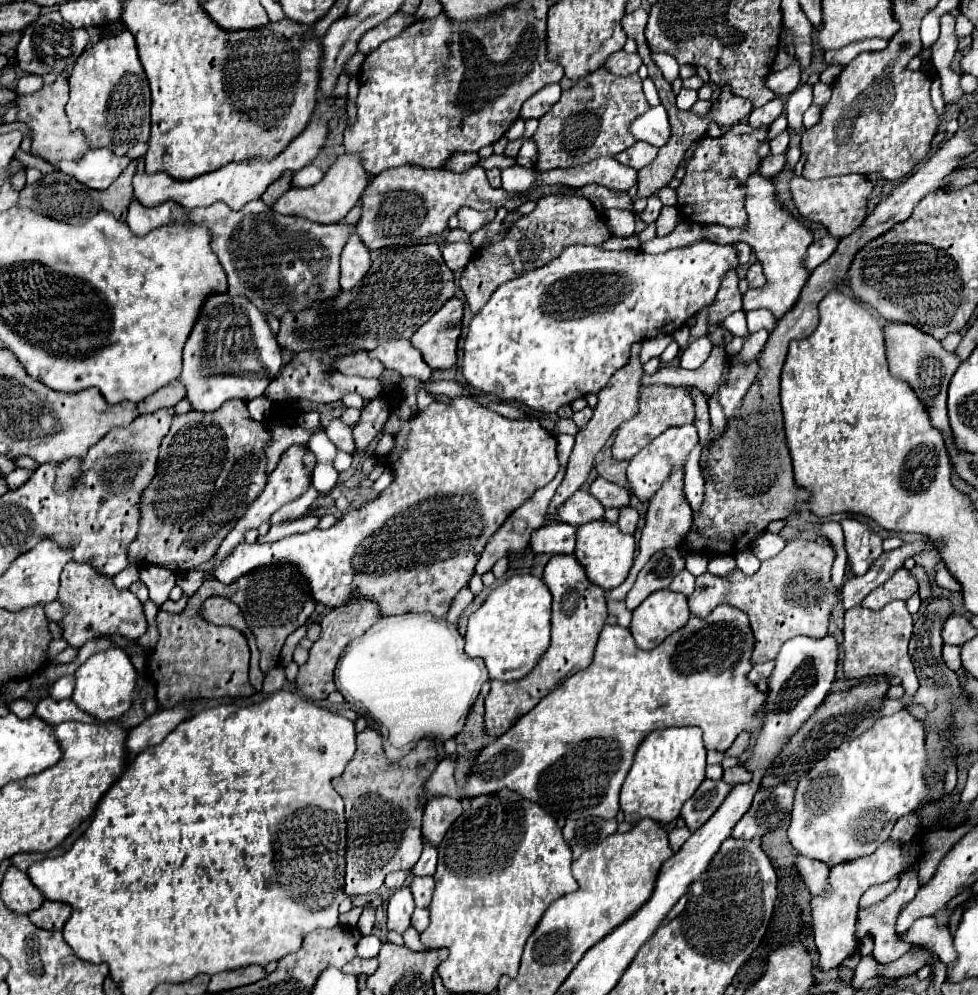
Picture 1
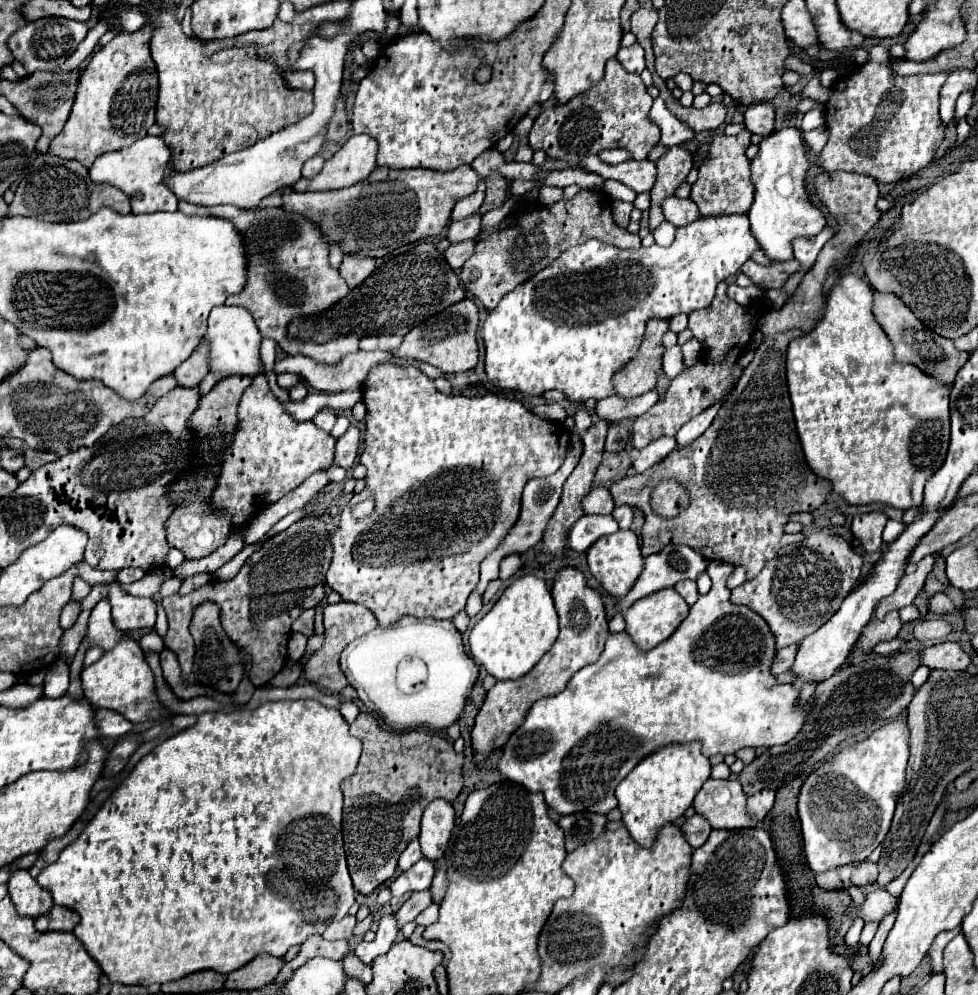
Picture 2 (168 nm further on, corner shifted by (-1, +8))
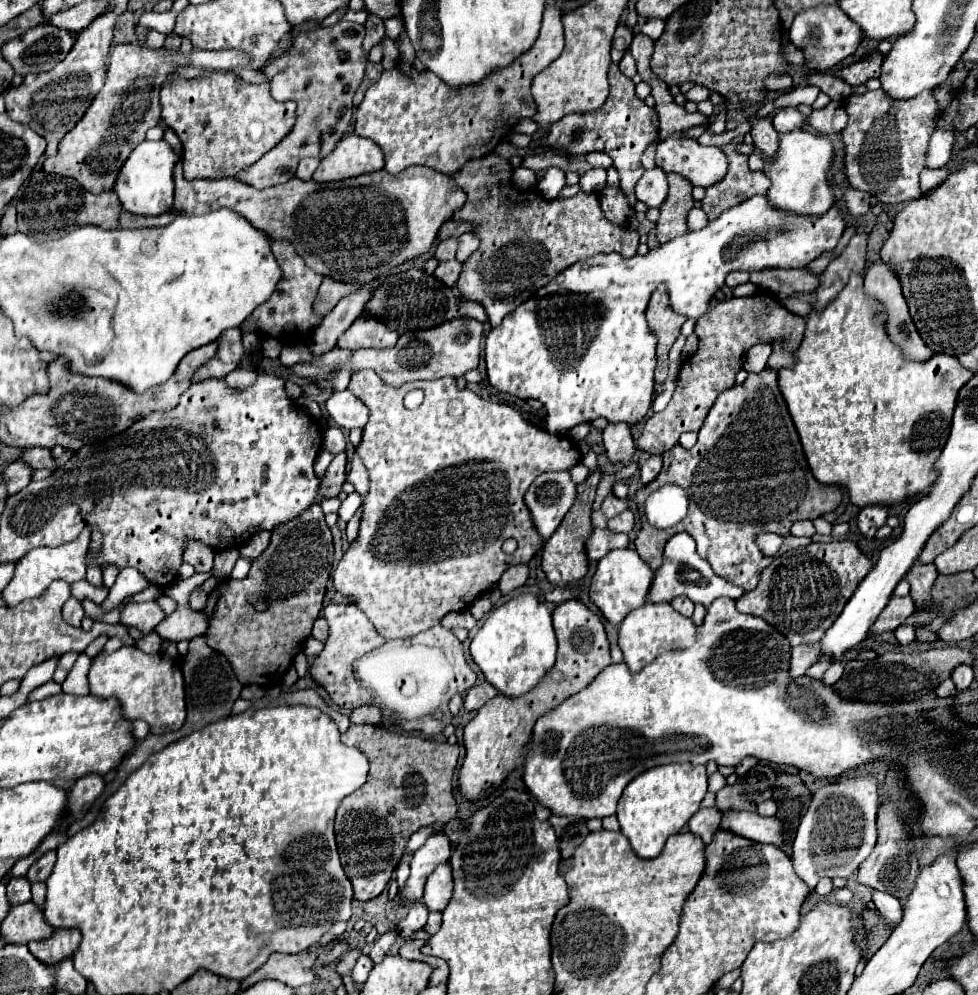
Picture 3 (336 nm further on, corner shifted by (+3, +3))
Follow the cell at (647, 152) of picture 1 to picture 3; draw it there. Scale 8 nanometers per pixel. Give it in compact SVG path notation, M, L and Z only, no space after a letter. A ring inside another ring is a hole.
M588 153L586 161L592 167L602 167L602 169L610 169L610 165L612 165L612 159L606 153Z

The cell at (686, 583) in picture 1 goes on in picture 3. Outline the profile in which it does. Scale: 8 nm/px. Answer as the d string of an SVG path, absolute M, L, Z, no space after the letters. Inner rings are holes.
M680 595L678 599L672 599L672 607L678 611L678 613L682 613L682 615L686 615L686 617L692 617L692 613L694 613L694 603L684 595Z

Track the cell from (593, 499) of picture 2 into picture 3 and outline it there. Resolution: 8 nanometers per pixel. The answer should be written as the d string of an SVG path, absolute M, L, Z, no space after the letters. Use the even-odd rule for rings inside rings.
M608 495L608 497L604 499L602 507L600 507L600 511L602 511L608 519L614 517L614 515L618 515L618 513L622 513L622 511L626 511L626 509L630 509L630 503L628 503L628 501L622 501L622 499L614 497L614 495Z

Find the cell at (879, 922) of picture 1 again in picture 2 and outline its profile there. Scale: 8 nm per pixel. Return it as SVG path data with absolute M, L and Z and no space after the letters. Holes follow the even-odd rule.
M876 888L866 896L862 910L856 904L850 906L850 916L856 916L860 912L864 922L880 922L890 912L890 906L896 906L896 902L898 898L894 898L892 894L888 894L882 888Z

